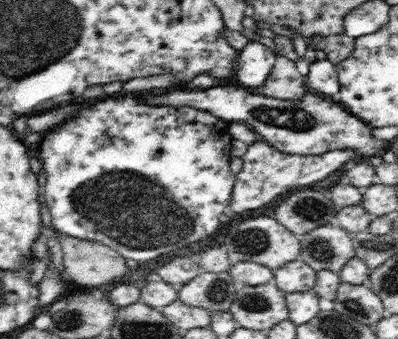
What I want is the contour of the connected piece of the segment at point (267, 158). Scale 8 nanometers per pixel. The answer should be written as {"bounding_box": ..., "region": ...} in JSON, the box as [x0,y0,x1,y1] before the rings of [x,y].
{"bounding_box":[229,140,359,214],"region":[[[259,140],[247,146],[247,151],[241,159],[243,166],[240,172],[235,174],[235,184],[233,184],[229,204],[234,214],[263,208],[263,206],[271,204],[275,198],[278,199],[279,194],[284,195],[285,192],[295,190],[299,186],[308,187],[315,182],[321,182],[329,174],[339,170],[348,160],[359,159],[359,154],[352,148],[339,148],[339,150],[329,150],[323,154],[301,156],[281,152],[273,145]]]}

